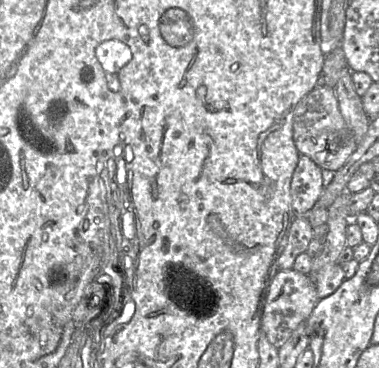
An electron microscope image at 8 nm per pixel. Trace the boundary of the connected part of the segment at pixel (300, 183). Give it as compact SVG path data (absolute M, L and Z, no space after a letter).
M300 154L291 180L292 206L296 216L306 216L323 190L322 169L310 157Z

